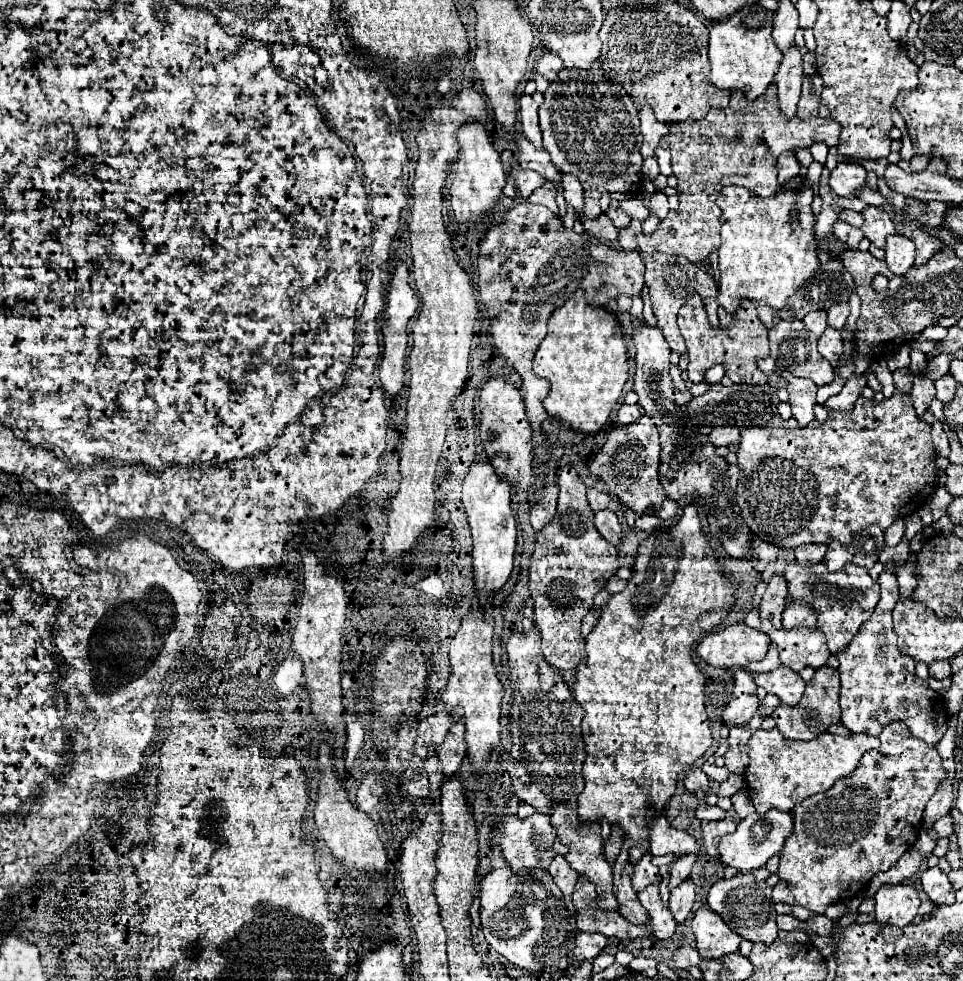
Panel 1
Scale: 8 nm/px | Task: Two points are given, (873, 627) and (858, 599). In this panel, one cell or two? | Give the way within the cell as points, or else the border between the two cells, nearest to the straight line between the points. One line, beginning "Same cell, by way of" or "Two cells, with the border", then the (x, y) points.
Two cells, with the border (836, 655), (851, 643), (859, 627), (873, 614), (880, 599), (880, 586), (878, 586), (877, 580)

